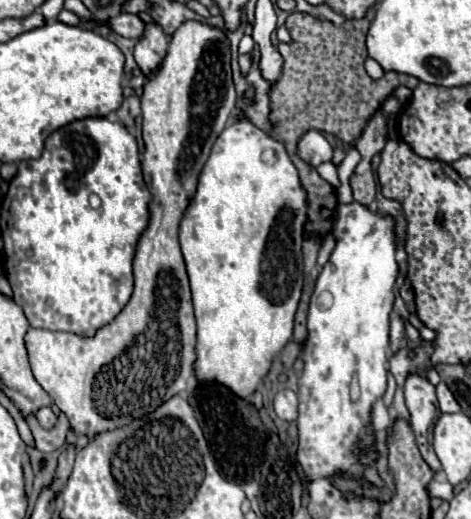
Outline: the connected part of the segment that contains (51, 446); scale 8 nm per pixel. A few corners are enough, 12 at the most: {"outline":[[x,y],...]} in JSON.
{"outline":[[63,412],[54,428],[46,430],[34,414],[26,422],[34,434],[36,448],[54,452],[64,446],[70,430]]}

